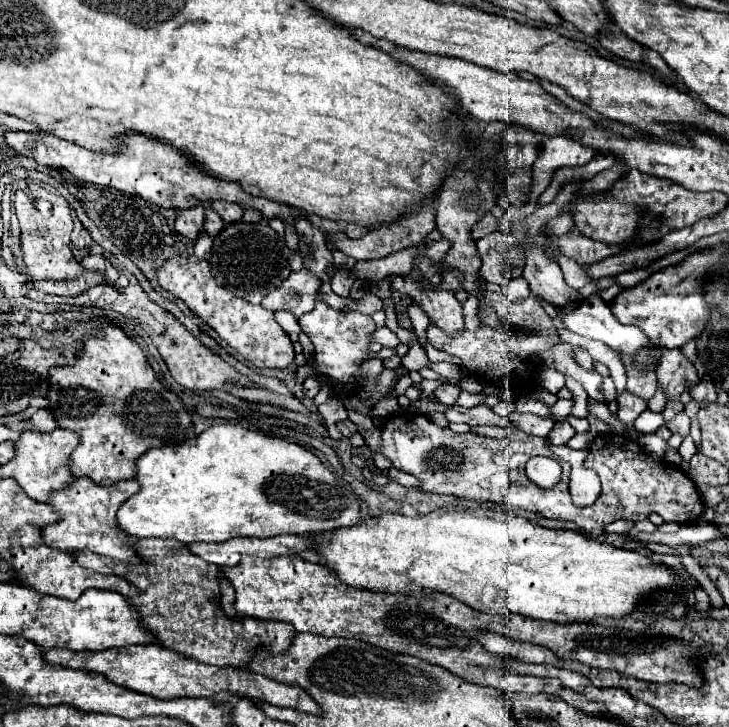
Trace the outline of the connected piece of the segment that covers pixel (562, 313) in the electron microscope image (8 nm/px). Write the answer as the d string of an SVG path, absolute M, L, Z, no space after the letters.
M593 293L591 297L581 299L581 305L575 307L575 309L571 309L571 311L557 309L557 317L561 319L561 323L563 323L565 329L569 329L573 333L579 333L583 337L589 337L589 339L603 341L605 345L609 345L611 349L615 349L617 353L623 353L623 355L631 355L633 357L637 351L643 351L643 349L649 349L651 347L649 337L645 333L641 333L639 327L635 327L635 325L621 325L613 317L611 309L607 307L607 303L601 301L599 293Z

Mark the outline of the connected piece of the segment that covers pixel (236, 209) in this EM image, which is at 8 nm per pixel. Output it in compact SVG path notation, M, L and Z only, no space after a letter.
M217 201L217 203L211 203L213 209L221 215L221 219L225 223L237 223L241 217L243 217L243 209L235 203L225 203L225 201Z

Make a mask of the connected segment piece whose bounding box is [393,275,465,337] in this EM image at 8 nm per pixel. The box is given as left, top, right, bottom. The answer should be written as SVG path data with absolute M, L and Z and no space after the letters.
M397 275L393 279L393 289L413 297L421 305L421 309L425 311L429 321L433 325L437 325L439 329L443 329L447 335L455 337L459 331L465 329L463 307L451 291L441 291L437 287L419 289L419 285L415 281L411 281L409 277L403 277L403 275Z

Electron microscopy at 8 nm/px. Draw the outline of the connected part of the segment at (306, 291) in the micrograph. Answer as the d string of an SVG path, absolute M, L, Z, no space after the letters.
M301 269L297 273L291 273L279 289L269 293L269 297L265 297L263 301L263 307L271 311L285 309L291 311L295 317L301 317L303 313L313 309L319 285L321 281L311 271Z

